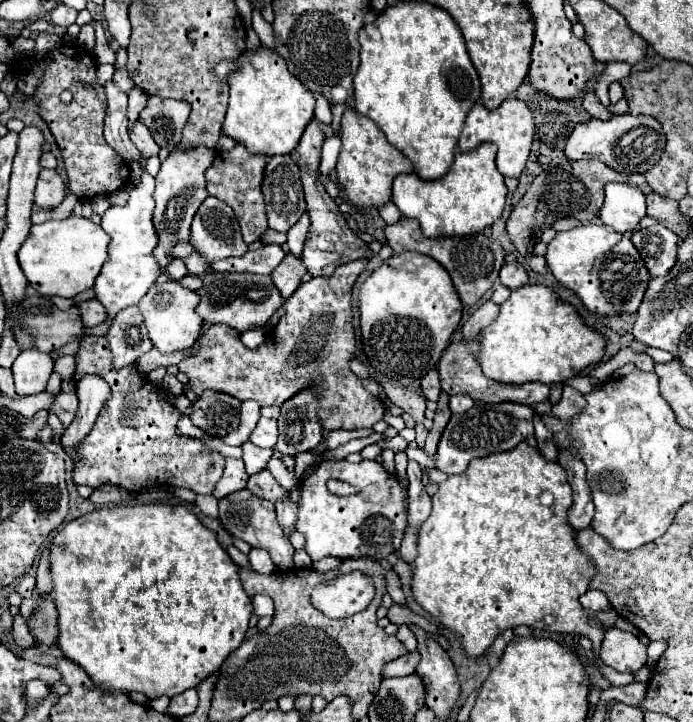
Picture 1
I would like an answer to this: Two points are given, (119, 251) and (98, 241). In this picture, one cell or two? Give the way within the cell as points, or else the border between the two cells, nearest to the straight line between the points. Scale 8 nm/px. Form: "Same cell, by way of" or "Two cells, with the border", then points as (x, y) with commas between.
Two cells, with the border (93, 289), (95, 280), (100, 276), (103, 266), (109, 260), (108, 247), (111, 243), (111, 237), (102, 229), (101, 225)

